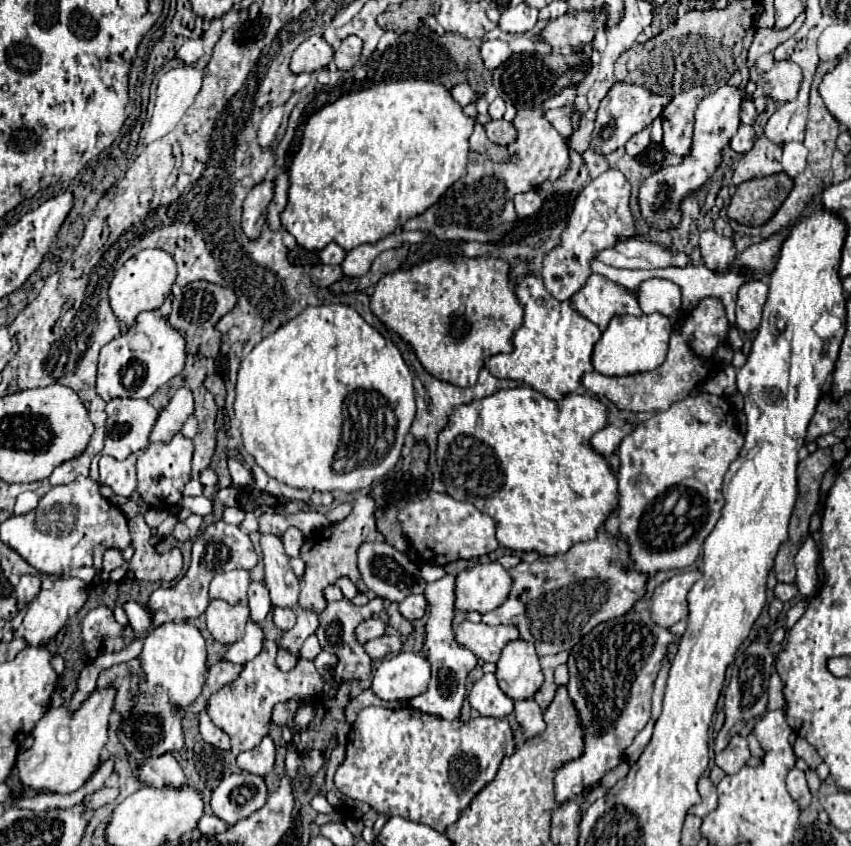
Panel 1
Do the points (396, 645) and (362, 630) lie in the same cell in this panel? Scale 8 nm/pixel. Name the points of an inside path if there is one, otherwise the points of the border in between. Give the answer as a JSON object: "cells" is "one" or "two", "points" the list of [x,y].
{"cells":"two","points":[[364,645],[367,644],[370,640],[373,640],[374,638],[379,638],[380,636],[383,636],[388,631]]}

